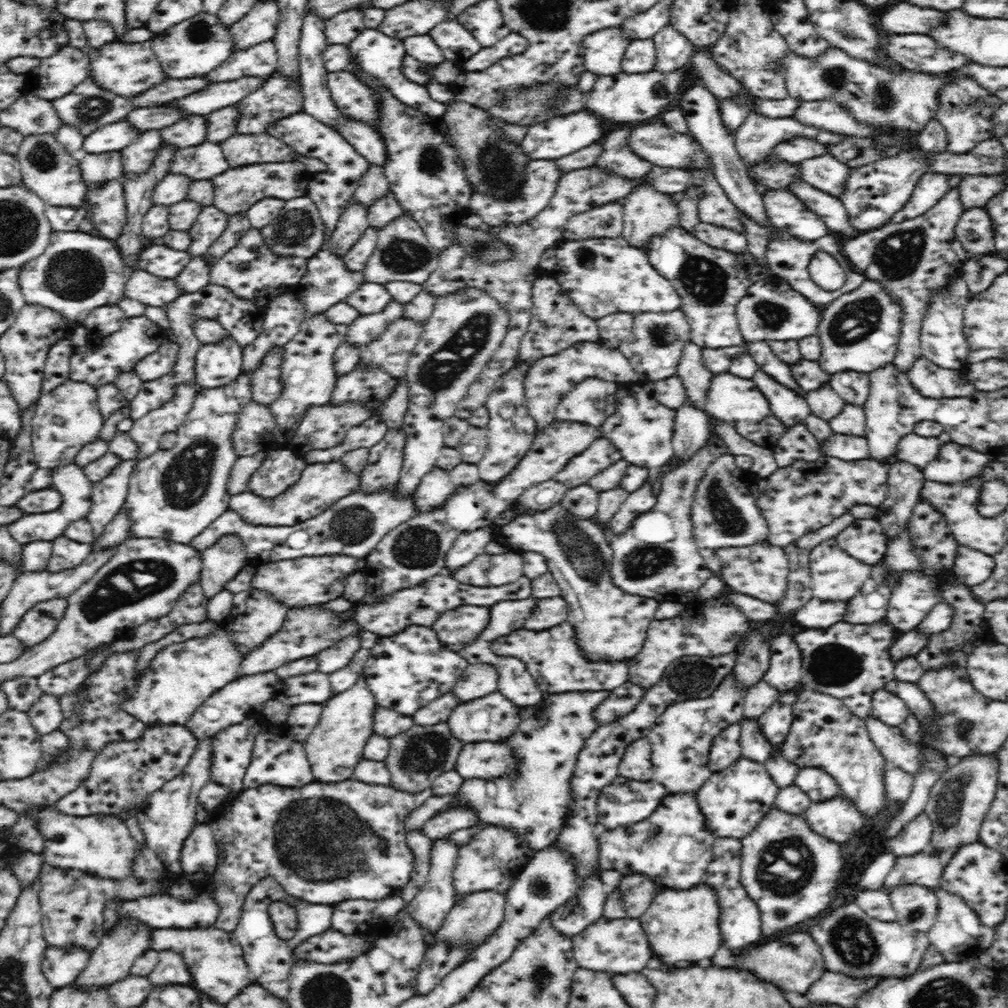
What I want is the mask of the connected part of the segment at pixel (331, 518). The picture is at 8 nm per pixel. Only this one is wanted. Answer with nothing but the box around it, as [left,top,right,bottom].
[190,482,416,572]

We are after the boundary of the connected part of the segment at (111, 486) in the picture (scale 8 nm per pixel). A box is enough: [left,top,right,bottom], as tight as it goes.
[87,459,136,538]

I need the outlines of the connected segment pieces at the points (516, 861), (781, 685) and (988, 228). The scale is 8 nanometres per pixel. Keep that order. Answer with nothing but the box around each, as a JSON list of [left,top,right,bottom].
[[453,826,535,894],[762,634,802,693],[955,207,996,257]]

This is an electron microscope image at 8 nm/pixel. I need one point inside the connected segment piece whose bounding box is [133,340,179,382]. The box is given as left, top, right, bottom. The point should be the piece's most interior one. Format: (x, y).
(159, 362)

